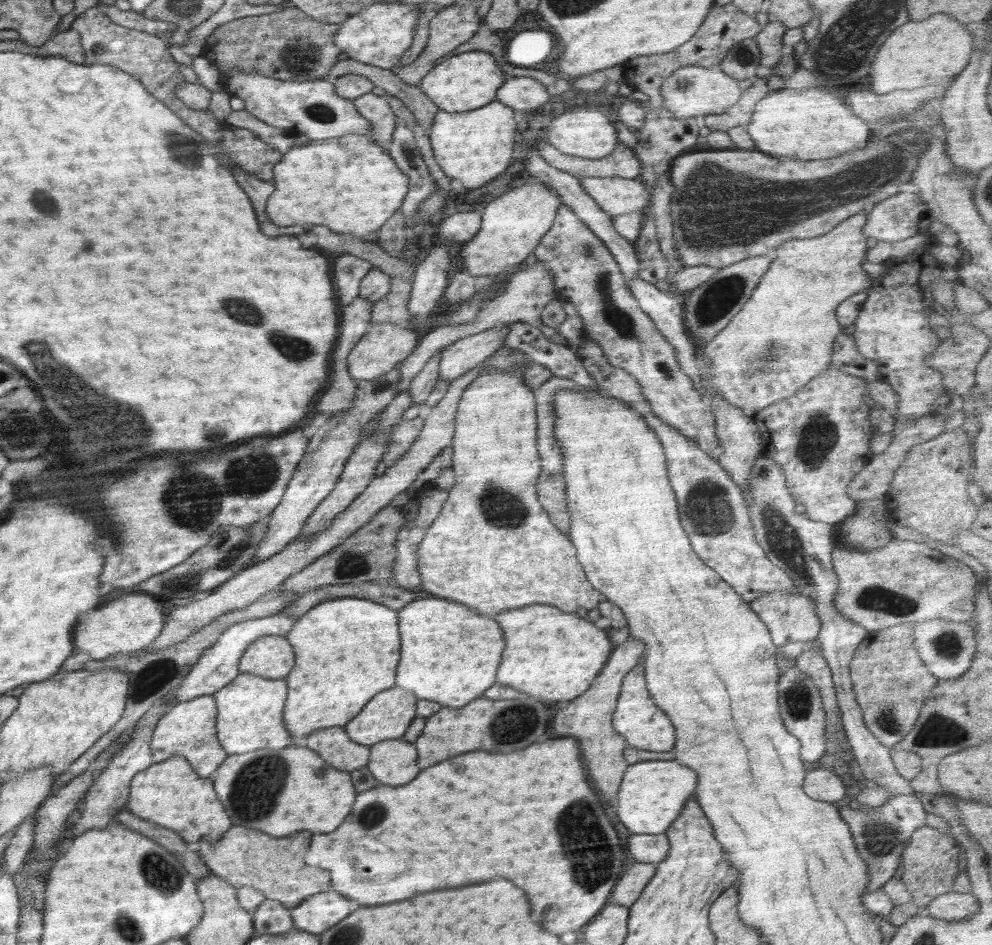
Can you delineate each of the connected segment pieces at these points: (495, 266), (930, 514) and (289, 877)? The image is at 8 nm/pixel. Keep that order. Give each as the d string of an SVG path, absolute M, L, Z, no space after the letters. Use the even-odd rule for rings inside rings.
M525 178L522 186L507 191L484 206L478 234L461 248L463 267L472 277L513 274L522 267L525 258L532 254L540 240L552 226L561 208L560 195L544 182Z
M960 428L946 430L928 442L914 445L906 453L898 472L894 473L892 488L886 496L886 508L892 512L894 520L948 546L956 545L954 538L960 532L971 532L972 522L976 520L976 506L966 494L970 476L970 442Z
M230 828L222 840L214 842L212 852L206 854L202 860L212 874L228 880L237 889L255 888L266 898L280 900L282 905L291 909L300 904L304 898L308 899L312 894L326 892L330 888L328 872L304 864L304 854L310 846L310 838L312 838L310 832L296 832L292 836L272 838L252 828Z

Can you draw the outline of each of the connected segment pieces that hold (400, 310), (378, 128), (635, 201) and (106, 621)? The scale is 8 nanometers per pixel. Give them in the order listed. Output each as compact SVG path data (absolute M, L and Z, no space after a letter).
M391 278L391 288L386 298L376 301L372 306L372 316L369 325L394 323L407 325L410 321L408 300L413 290L413 280Z
M367 92L353 100L355 109L372 125L371 140L385 151L391 142L394 129L398 125L398 117L390 108L388 97Z
M638 177L580 179L584 191L612 218L628 212L642 211L651 206L651 191Z
M128 593L121 597L110 597L101 608L96 608L81 622L75 646L87 651L92 660L107 659L108 656L130 654L151 647L164 629L165 615L160 602L152 594Z

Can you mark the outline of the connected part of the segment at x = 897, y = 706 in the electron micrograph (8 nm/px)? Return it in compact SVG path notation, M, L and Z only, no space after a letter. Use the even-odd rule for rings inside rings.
M912 623L868 631L853 655L850 668L853 692L868 730L880 744L892 748L914 726L924 704L924 692L938 682L918 658L913 644Z

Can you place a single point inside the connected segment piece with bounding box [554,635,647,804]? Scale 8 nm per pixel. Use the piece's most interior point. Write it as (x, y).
(589, 718)

